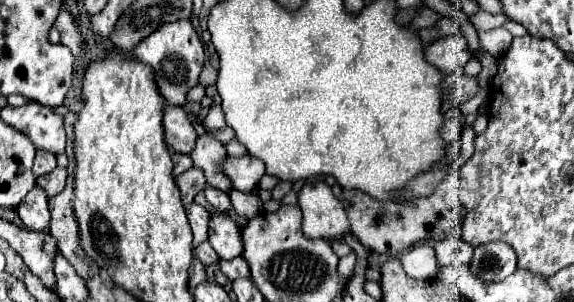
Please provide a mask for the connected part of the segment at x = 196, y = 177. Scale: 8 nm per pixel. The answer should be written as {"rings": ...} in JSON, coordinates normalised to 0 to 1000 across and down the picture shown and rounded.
{"rings":[[[331,556],[328,570],[321,570],[321,576],[307,596],[307,609],[310,609],[310,629],[314,629],[314,642],[317,642],[321,689],[328,695],[331,675],[338,669],[338,649],[355,629],[359,589],[355,589],[355,570],[352,570],[352,563]]]}

